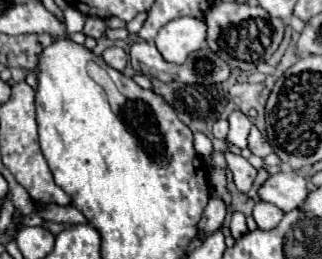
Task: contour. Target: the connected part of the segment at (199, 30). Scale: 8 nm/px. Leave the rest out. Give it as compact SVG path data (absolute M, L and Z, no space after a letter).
M176 18L160 28L156 36L156 48L166 62L182 64L188 54L204 44L206 24L200 18Z

